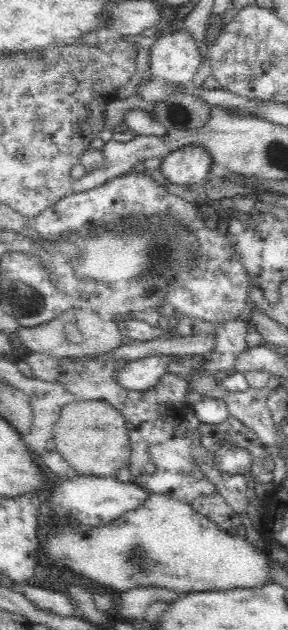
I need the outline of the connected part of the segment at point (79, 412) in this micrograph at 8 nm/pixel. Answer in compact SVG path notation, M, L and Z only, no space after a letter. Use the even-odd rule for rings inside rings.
M78 401L68 403L61 410L53 428L55 450L63 460L82 475L98 477L115 476L119 468L129 464L130 445L124 417L101 401Z

